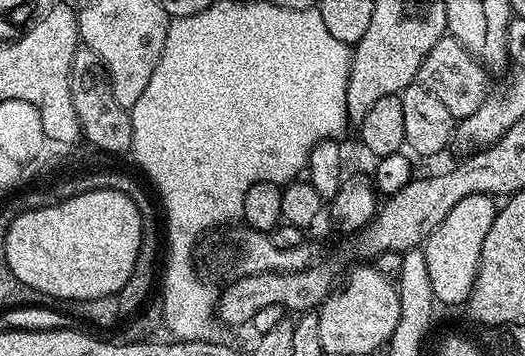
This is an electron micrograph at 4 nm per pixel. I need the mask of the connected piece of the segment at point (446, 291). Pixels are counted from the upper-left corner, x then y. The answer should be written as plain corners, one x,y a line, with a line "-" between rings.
492,195
463,197
463,201
459,201
459,205
455,205
455,209
451,209
447,217
443,217
443,221
439,221
439,225
425,240
423,250
427,259
427,277
431,279
433,298
438,304
446,303
447,306
453,307
456,303
464,304
468,300
472,287
475,285
483,241
487,241
487,229
491,229
498,210
498,204

